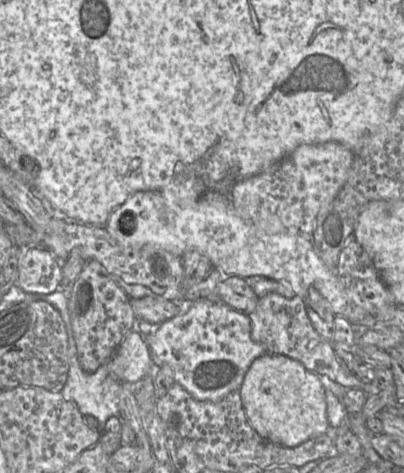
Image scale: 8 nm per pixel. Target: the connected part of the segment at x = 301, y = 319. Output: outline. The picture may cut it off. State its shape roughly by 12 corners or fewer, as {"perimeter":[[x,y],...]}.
{"perimeter":[[274,292],[248,316],[251,338],[345,388],[381,391],[339,362],[301,297]]}

